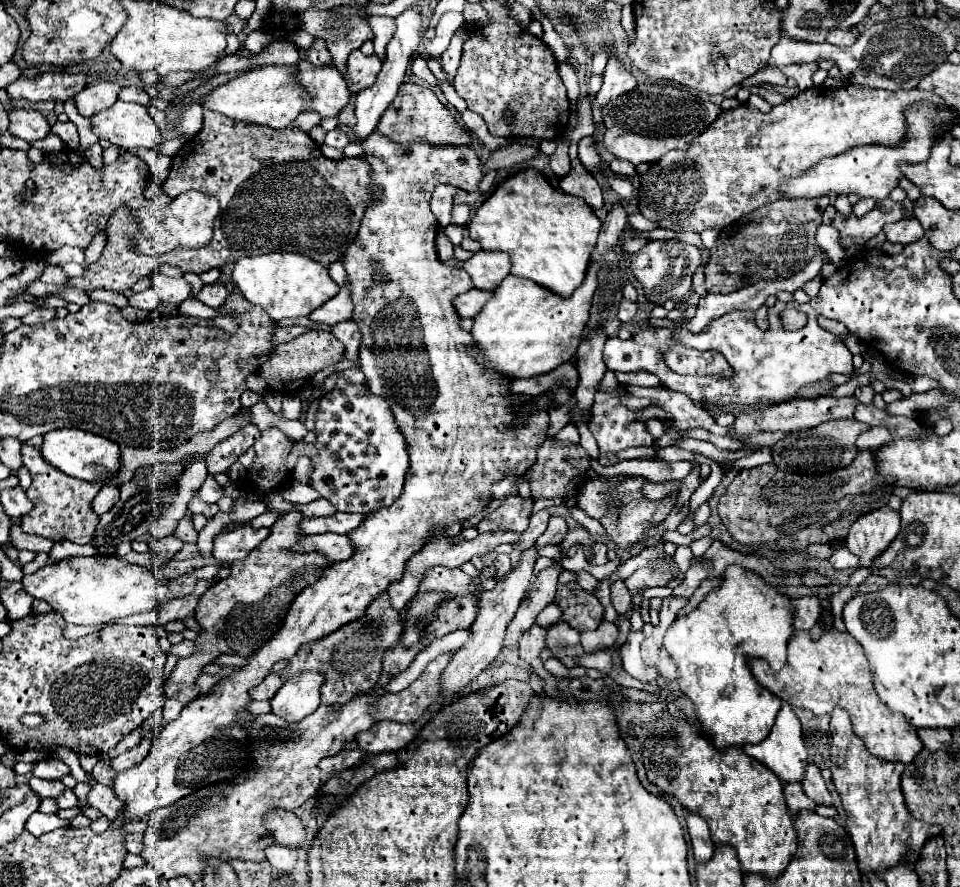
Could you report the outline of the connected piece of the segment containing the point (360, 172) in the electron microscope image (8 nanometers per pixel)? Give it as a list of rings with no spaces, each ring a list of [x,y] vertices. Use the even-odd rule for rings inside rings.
[[[205,110],[201,132],[187,140],[173,156],[163,190],[171,198],[195,188],[217,196],[221,210],[213,240],[197,252],[193,252],[193,248],[177,248],[163,256],[137,254],[129,245],[131,239],[124,233],[128,208],[120,206],[107,228],[109,242],[105,252],[89,266],[83,278],[71,278],[67,286],[77,286],[85,292],[93,288],[123,292],[125,288],[133,288],[137,280],[151,276],[153,270],[163,264],[201,274],[211,268],[233,264],[243,256],[267,252],[297,252],[329,266],[341,260],[355,240],[369,184],[369,164],[363,158],[329,160],[301,130],[273,130],[269,126],[233,122],[223,114]]]

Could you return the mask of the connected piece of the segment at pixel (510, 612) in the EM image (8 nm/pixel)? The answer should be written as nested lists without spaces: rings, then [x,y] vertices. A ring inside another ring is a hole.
[[[529,548],[521,554],[521,562],[517,568],[511,570],[509,576],[505,576],[503,580],[497,580],[497,586],[495,590],[491,592],[483,592],[481,594],[481,600],[479,600],[479,612],[477,612],[477,618],[475,622],[471,624],[471,640],[453,654],[449,666],[445,668],[445,674],[441,674],[441,698],[429,706],[427,712],[433,712],[437,710],[441,704],[441,700],[447,700],[447,698],[453,698],[457,696],[469,682],[473,682],[481,670],[485,670],[499,654],[501,650],[501,642],[503,642],[503,636],[505,636],[505,626],[507,622],[515,616],[517,612],[517,606],[521,602],[521,598],[525,596],[527,588],[529,588],[529,580],[533,576],[533,564],[537,560],[537,550],[535,548]]]

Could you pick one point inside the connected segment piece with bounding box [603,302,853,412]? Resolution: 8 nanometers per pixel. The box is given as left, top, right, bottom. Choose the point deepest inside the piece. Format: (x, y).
(773, 364)

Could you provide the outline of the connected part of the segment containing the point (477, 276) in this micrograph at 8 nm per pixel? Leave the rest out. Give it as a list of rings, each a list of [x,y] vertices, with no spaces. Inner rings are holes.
[[[479,250],[463,264],[463,268],[471,276],[473,286],[477,290],[493,292],[501,284],[501,280],[509,274],[511,262],[505,252]]]

